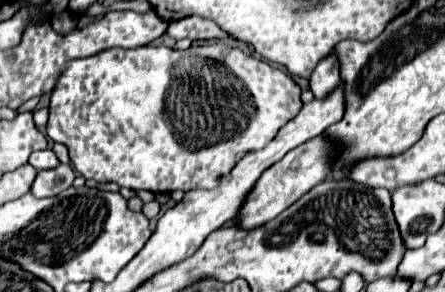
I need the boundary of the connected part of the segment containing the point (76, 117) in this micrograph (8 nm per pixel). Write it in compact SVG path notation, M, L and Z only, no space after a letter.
M215 42L207 46L197 46L197 48L187 48L187 50L173 50L165 46L141 46L133 50L123 50L123 48L109 48L103 50L91 58L81 58L81 60L69 60L61 76L57 78L53 90L51 90L51 102L49 102L49 122L47 122L47 134L53 142L65 144L71 156L73 168L85 178L85 180L95 180L95 182L115 182L121 188L131 188L131 190L149 190L149 192L173 192L173 190L183 190L189 192L193 188L215 188L219 184L219 178L229 174L231 168L241 160L247 152L255 152L265 148L277 132L297 116L301 110L301 88L293 82L293 78L283 72L277 66L271 66L269 62L263 62L251 54L241 52L241 48L231 48L227 44Z

